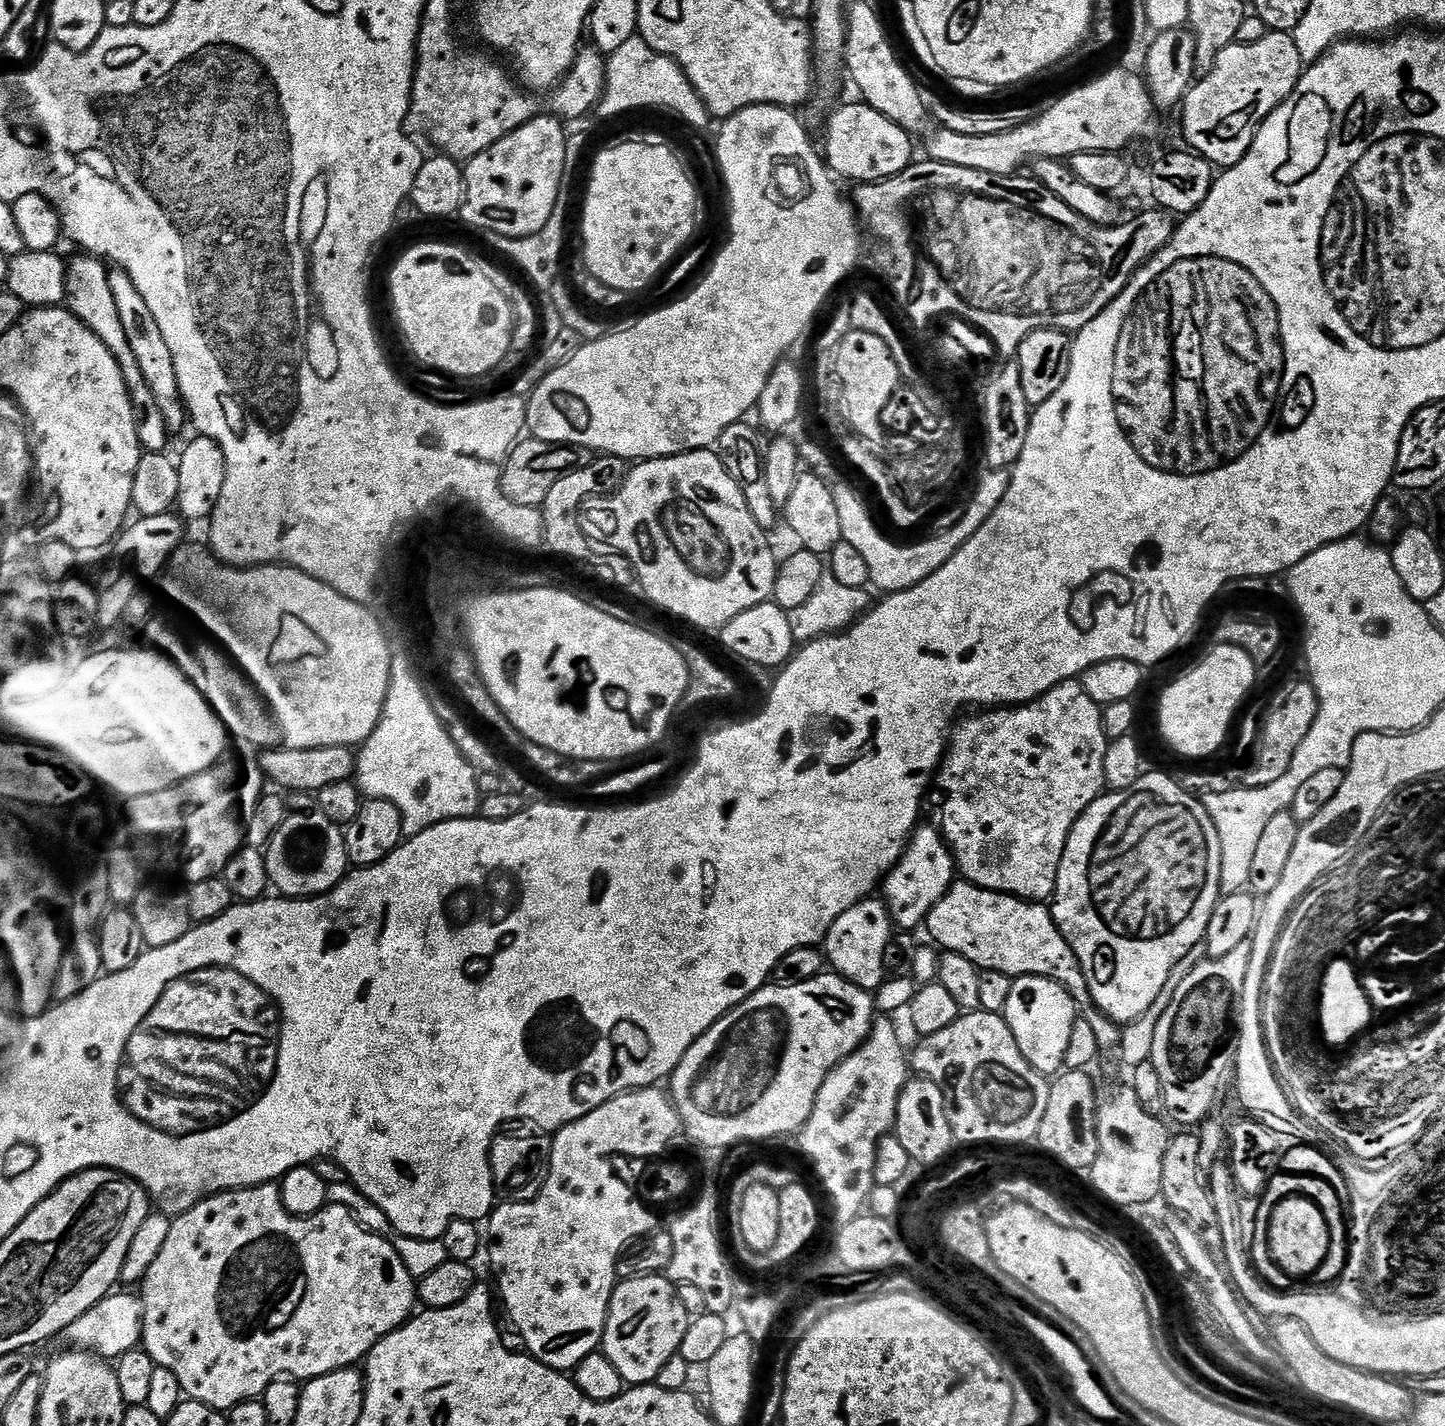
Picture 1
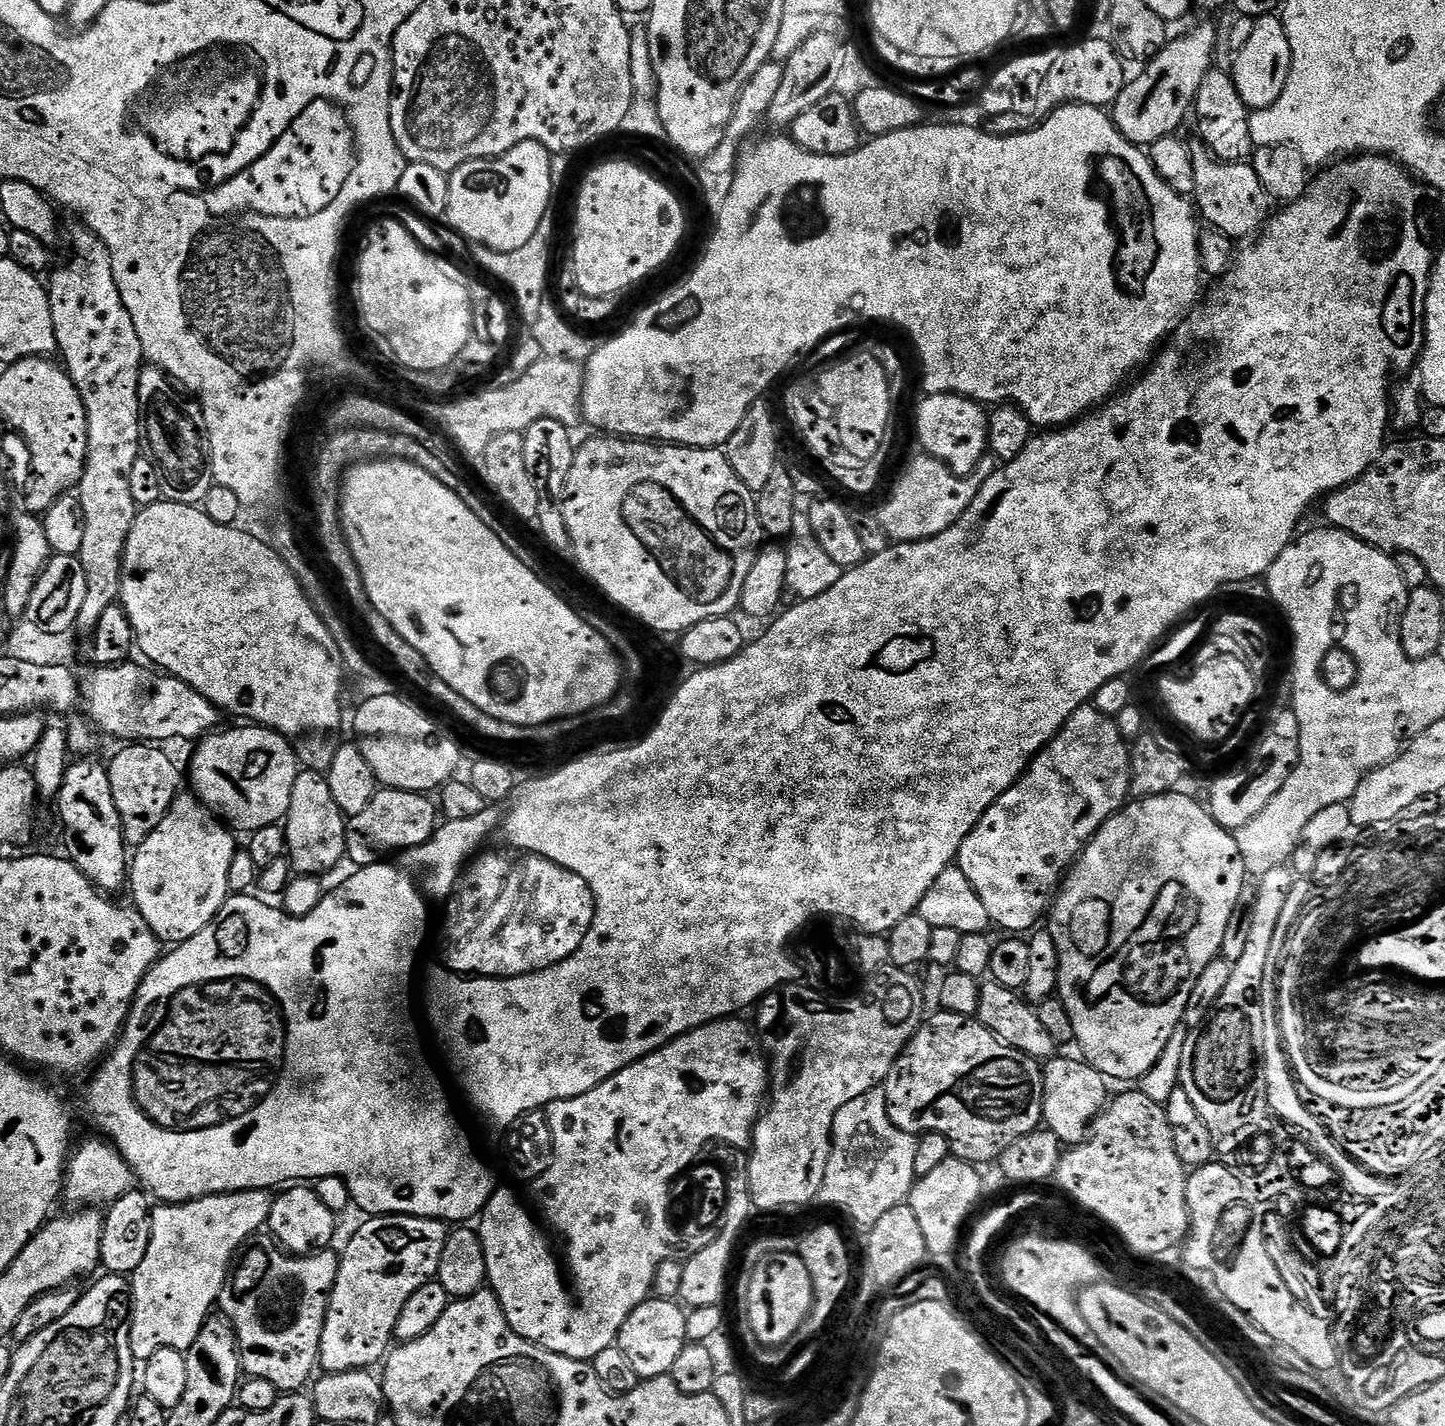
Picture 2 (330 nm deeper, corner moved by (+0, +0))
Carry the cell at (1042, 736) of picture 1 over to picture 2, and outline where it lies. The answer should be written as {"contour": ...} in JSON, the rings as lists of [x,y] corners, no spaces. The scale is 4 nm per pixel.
{"contour":[[[1094,706],[1074,710],[1066,726],[1034,757],[1018,782],[999,796],[990,810],[982,814],[978,826],[970,830],[960,847],[958,866],[962,874],[970,878],[970,886],[974,886],[978,898],[982,898],[982,906],[986,906],[986,914],[990,914],[997,929],[1005,928],[1008,934],[1028,934],[1043,916],[1045,919],[1058,885],[1079,860],[1084,847],[1129,799],[1132,786],[1129,751],[1129,741],[1122,738],[1113,717],[1102,714]]]}

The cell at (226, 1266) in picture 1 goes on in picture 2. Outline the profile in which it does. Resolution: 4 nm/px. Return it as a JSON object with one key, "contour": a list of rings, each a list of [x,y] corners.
{"contour":[[[268,1234],[253,1239],[243,1249],[242,1259],[231,1269],[228,1281],[224,1283],[218,1308],[231,1320],[236,1331],[245,1377],[266,1378],[266,1382],[274,1382],[281,1394],[296,1394],[309,1387],[312,1371],[317,1371],[320,1362],[320,1335],[328,1313],[328,1296],[334,1290],[339,1266],[340,1257],[331,1250],[319,1252],[317,1256],[293,1256]]]}

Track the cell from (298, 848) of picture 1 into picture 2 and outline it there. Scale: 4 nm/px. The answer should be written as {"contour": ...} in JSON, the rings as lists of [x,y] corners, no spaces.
{"contour":[[[305,768],[297,771],[294,794],[290,794],[290,810],[282,827],[288,843],[286,859],[293,873],[320,878],[323,872],[338,867],[340,859],[345,859],[348,825],[338,802],[334,802],[334,794],[330,794],[325,773]]]}

